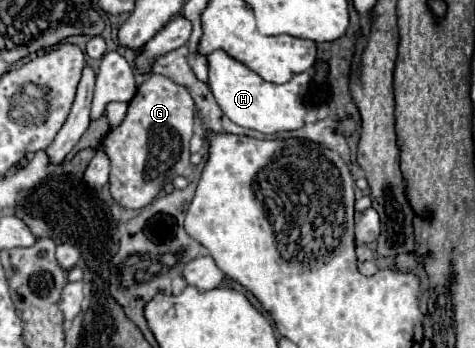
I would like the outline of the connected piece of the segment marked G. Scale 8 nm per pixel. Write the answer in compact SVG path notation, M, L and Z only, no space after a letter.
M153 73L137 87L125 121L103 139L111 159L111 195L119 205L141 209L157 197L167 177L191 175L189 141L193 137L195 115L195 101L189 91L163 75Z

